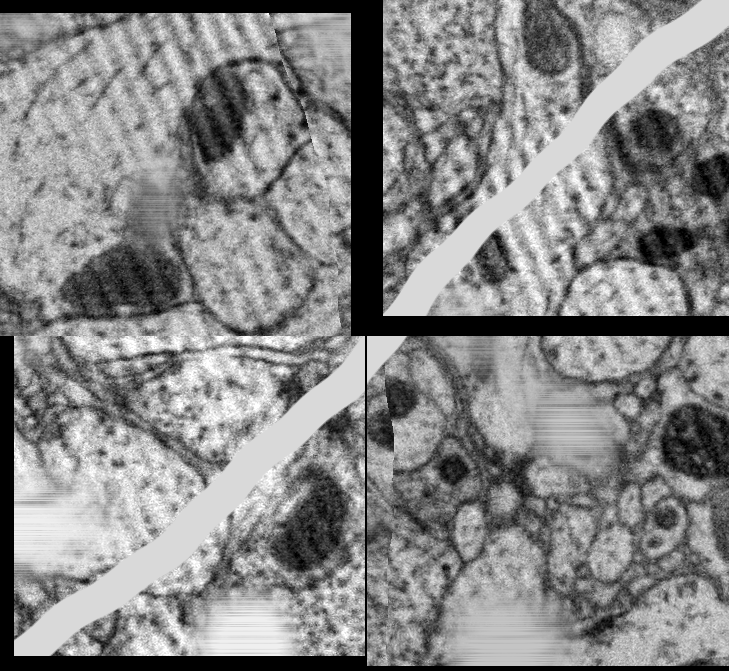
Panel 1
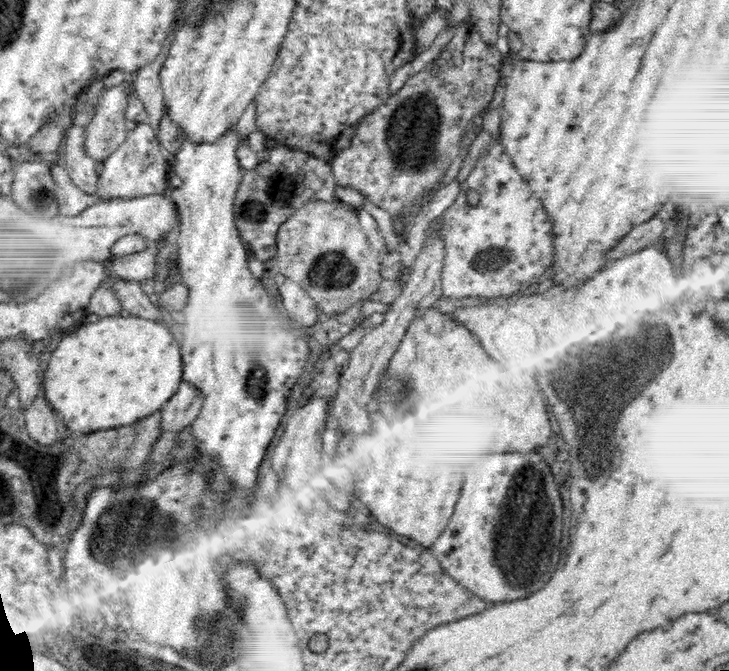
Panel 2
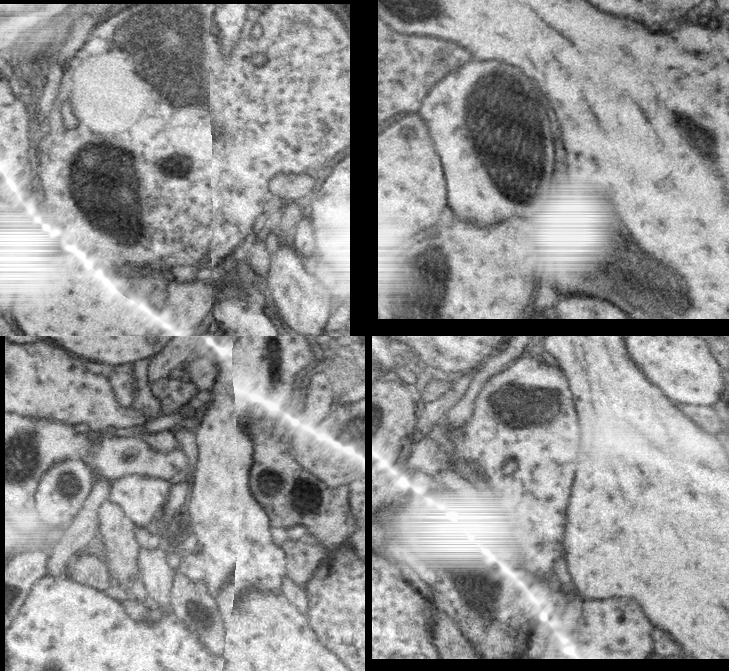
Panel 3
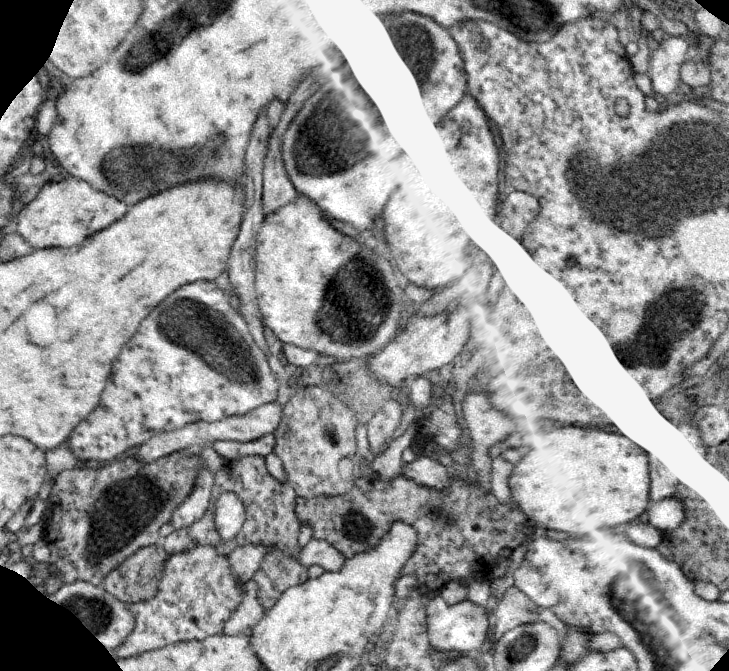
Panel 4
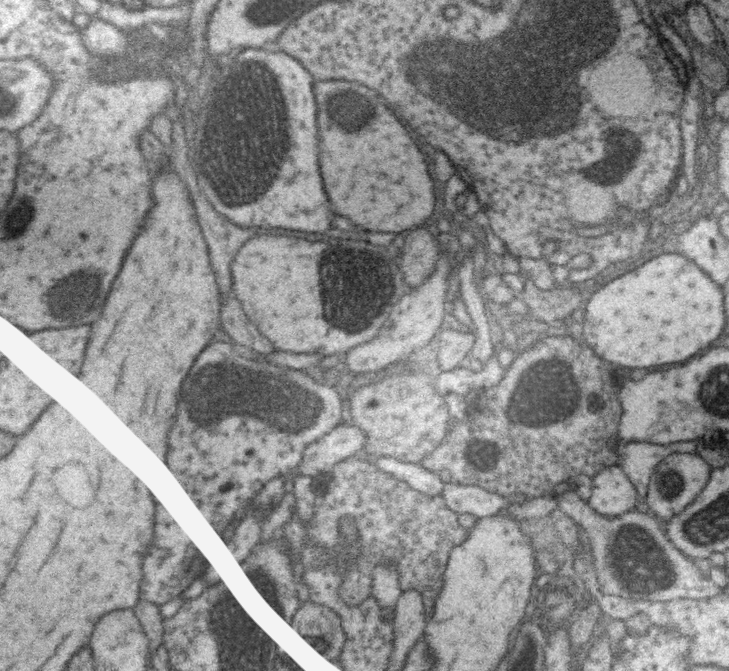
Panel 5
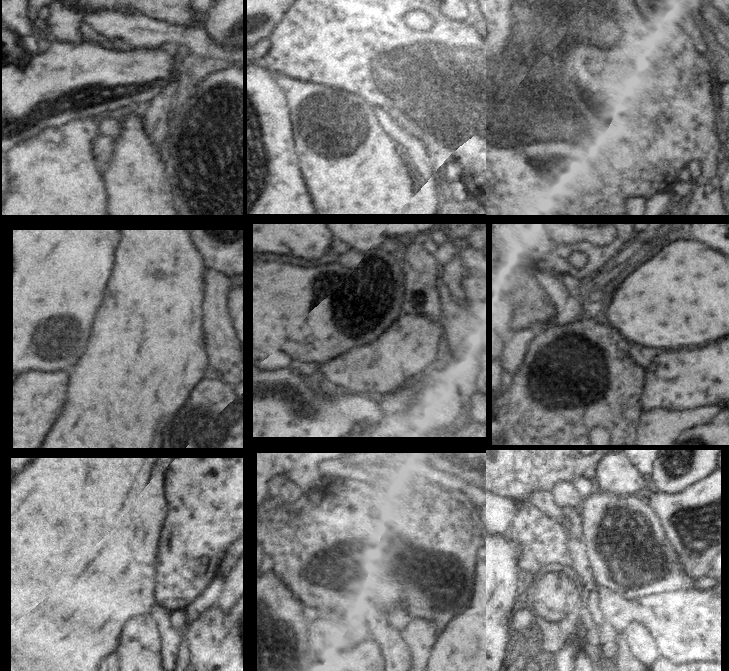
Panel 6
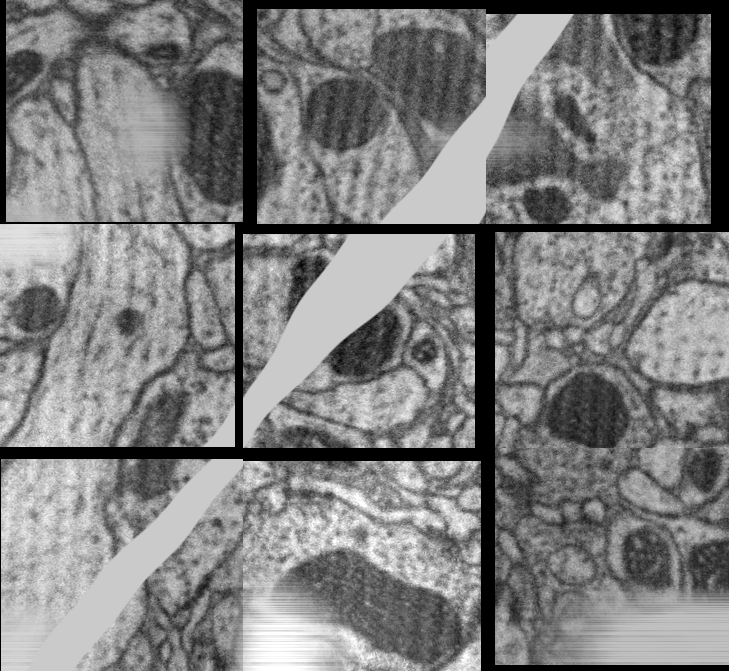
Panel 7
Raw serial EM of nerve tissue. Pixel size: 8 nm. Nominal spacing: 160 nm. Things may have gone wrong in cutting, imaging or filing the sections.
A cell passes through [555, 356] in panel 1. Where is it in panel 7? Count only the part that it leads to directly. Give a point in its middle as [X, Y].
[697, 334]

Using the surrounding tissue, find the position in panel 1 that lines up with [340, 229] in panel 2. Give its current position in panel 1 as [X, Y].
[384, 473]

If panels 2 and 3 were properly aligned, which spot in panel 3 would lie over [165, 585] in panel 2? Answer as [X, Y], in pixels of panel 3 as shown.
[118, 105]

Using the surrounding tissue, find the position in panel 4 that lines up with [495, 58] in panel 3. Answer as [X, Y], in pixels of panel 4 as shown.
[434, 16]

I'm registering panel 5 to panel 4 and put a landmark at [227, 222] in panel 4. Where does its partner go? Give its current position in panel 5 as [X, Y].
[195, 279]

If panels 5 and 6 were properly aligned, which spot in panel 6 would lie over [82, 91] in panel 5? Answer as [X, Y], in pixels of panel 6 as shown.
[56, 115]

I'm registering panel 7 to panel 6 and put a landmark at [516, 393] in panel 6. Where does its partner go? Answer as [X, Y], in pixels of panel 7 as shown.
[524, 440]

